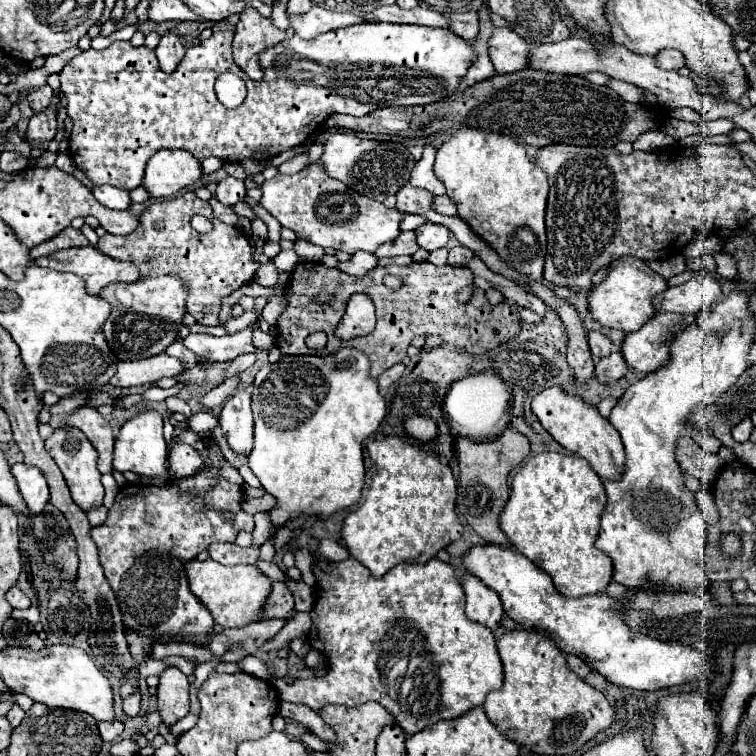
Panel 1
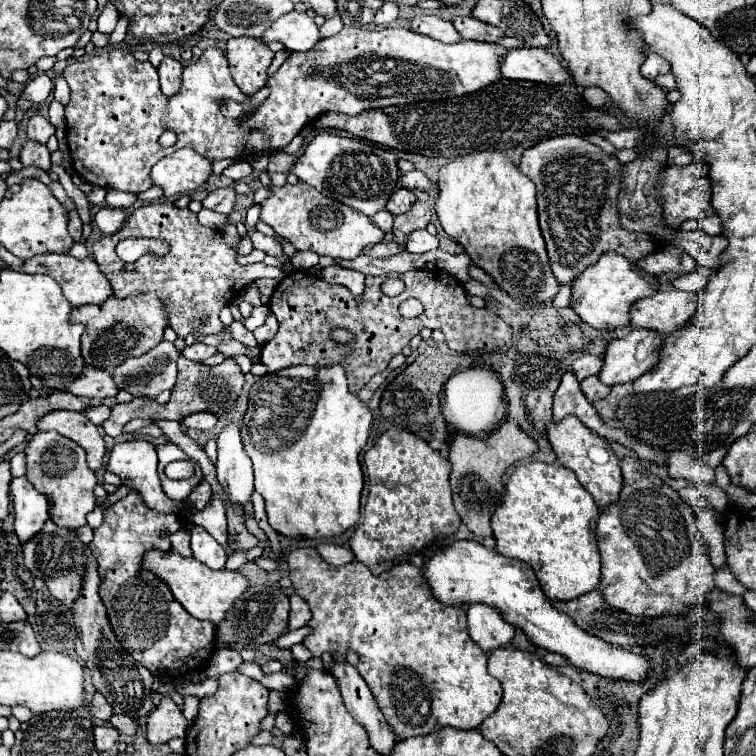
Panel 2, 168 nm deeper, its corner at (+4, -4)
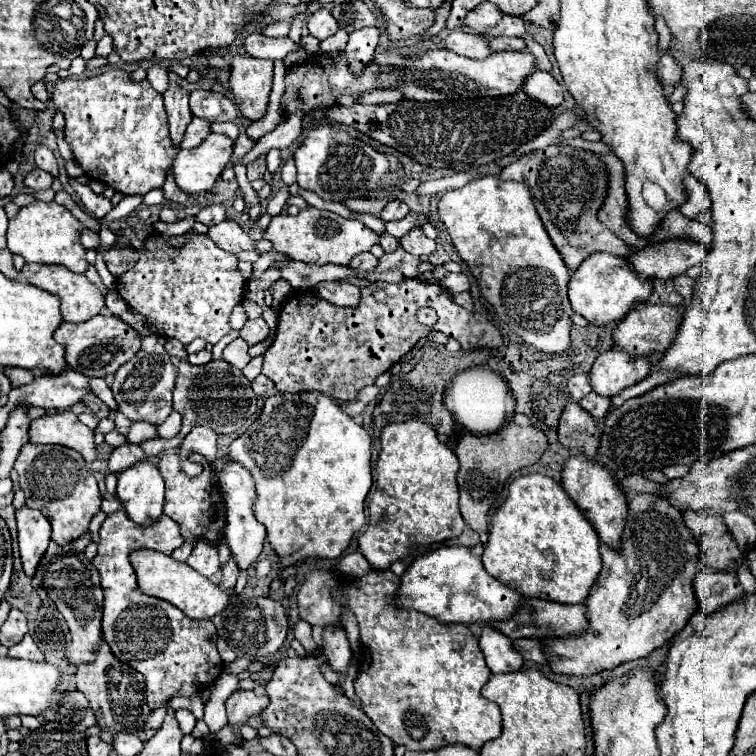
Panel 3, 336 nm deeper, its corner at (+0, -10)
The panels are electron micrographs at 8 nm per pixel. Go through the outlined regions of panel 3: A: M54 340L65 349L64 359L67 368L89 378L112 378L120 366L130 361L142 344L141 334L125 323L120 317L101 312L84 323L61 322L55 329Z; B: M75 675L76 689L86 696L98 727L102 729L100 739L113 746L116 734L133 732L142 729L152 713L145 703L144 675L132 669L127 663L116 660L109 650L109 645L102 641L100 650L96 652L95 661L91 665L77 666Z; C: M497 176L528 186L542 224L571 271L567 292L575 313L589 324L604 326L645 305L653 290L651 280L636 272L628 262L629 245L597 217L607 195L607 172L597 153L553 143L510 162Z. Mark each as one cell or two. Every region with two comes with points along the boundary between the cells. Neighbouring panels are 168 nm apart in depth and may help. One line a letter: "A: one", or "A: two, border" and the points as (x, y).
A: one
B: one
C: two, border (627, 258), (596, 250), (591, 252), (572, 272)

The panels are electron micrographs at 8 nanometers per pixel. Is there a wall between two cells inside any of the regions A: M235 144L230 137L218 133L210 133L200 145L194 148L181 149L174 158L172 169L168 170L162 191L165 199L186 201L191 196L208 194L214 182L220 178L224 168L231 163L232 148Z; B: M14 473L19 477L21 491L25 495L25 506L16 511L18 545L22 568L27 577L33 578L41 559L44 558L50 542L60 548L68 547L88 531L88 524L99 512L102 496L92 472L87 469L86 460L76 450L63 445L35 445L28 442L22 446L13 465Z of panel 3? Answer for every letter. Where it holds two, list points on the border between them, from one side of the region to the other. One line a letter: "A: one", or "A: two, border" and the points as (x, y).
A: two, border (172, 169), (172, 176), (175, 182), (191, 195)
B: two, border (25, 506), (35, 508), (47, 520), (50, 526), (51, 541)

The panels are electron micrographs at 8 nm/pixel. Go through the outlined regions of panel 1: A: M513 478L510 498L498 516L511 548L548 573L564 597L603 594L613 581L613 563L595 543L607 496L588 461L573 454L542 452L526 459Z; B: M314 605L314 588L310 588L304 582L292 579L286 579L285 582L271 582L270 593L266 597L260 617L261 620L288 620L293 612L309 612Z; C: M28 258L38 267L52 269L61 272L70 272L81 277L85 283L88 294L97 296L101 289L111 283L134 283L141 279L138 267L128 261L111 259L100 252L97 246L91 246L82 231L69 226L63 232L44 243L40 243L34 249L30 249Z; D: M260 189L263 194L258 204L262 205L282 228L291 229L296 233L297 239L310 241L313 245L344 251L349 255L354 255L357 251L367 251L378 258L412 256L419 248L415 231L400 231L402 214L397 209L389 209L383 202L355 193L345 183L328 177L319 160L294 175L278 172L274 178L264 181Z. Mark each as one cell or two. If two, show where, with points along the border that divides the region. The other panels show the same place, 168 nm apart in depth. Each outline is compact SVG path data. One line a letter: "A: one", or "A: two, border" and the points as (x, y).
A: one
B: two, border (286, 581), (285, 584), (293, 597), (293, 608), (295, 611)
C: two, border (88, 245), (55, 250), (50, 254), (38, 256), (32, 262)
D: two, border (400, 231), (393, 240), (384, 242), (373, 253)

